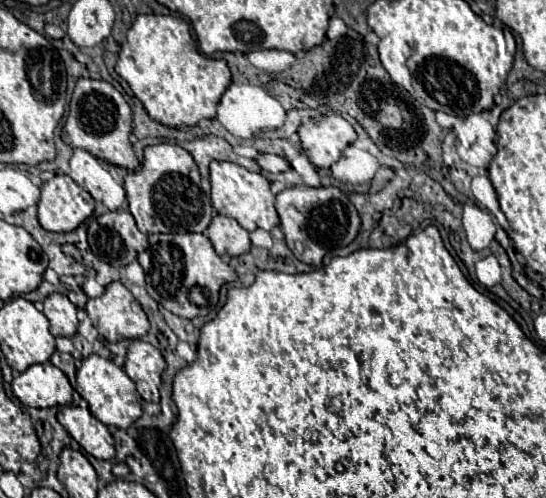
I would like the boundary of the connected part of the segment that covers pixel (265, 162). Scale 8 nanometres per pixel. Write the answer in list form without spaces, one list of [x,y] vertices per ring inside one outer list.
[[[259,155],[255,161],[263,171],[269,171],[269,173],[283,173],[289,169],[289,163],[279,155]]]

